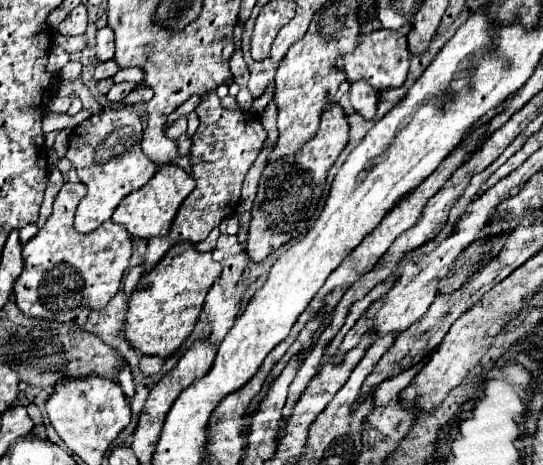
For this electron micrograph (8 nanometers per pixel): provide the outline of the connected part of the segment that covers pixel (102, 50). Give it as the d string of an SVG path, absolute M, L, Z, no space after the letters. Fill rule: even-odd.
M103 27L97 31L97 59L99 61L109 61L115 55L115 37L113 29Z

